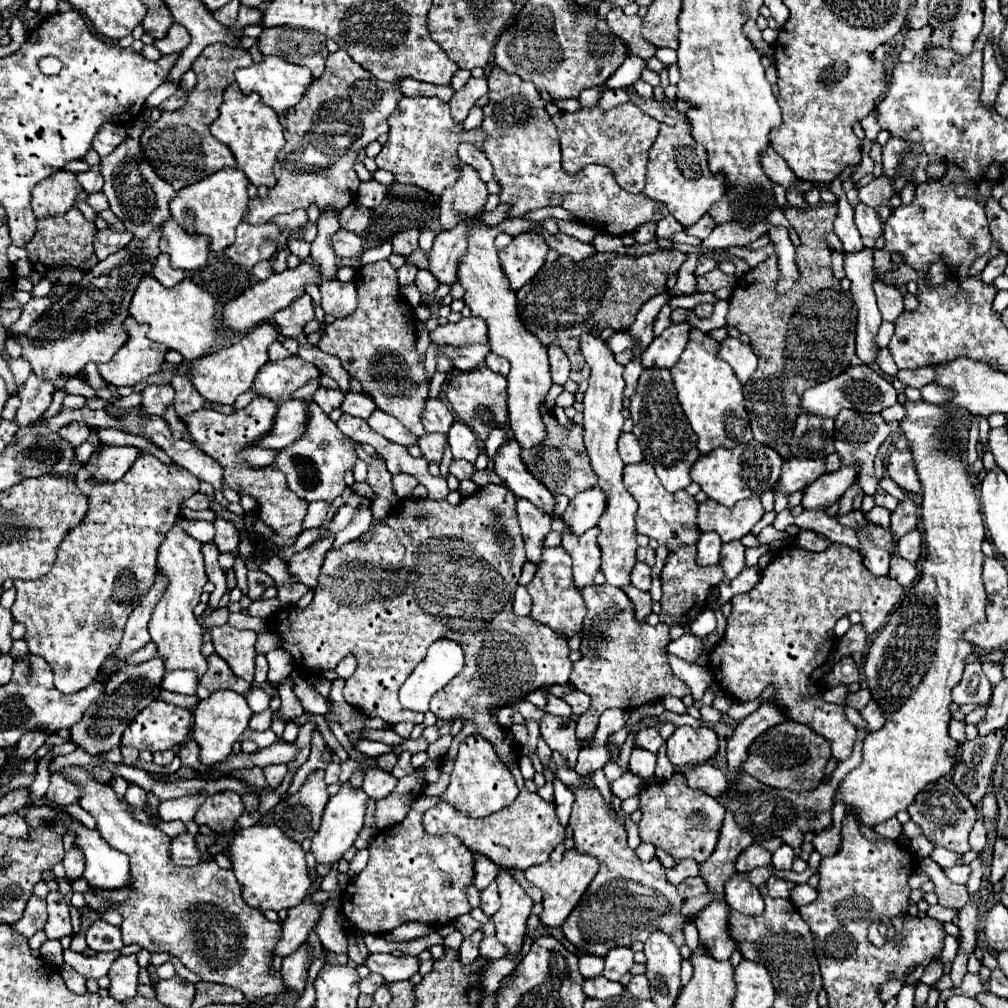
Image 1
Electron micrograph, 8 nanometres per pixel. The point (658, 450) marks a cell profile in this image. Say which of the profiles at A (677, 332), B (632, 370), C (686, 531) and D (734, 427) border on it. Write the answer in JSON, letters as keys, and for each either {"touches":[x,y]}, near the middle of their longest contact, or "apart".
{"A":{"touches":[658,367]},"B":{"touches":[636,384]},"C":{"touches":[660,480]},"D":{"touches":[684,412]}}

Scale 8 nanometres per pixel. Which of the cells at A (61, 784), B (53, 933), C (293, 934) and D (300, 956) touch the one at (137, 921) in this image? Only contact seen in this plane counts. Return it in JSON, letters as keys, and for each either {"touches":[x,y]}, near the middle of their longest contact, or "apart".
{"A":{"touches":[71,782]},"B":"apart","C":{"touches":[279,939]},"D":{"touches":[283,981]}}

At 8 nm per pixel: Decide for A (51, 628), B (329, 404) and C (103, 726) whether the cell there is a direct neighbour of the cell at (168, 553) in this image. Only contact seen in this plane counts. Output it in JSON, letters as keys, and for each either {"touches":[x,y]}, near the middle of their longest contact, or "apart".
{"A":{"touches":[160,545]},"B":"apart","C":{"touches":[162,662]}}

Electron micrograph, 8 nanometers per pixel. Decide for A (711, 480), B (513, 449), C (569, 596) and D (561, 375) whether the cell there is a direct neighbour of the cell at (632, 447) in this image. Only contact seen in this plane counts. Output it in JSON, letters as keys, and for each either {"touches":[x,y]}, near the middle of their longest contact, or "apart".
{"A":"apart","B":"apart","C":"apart","D":"apart"}

